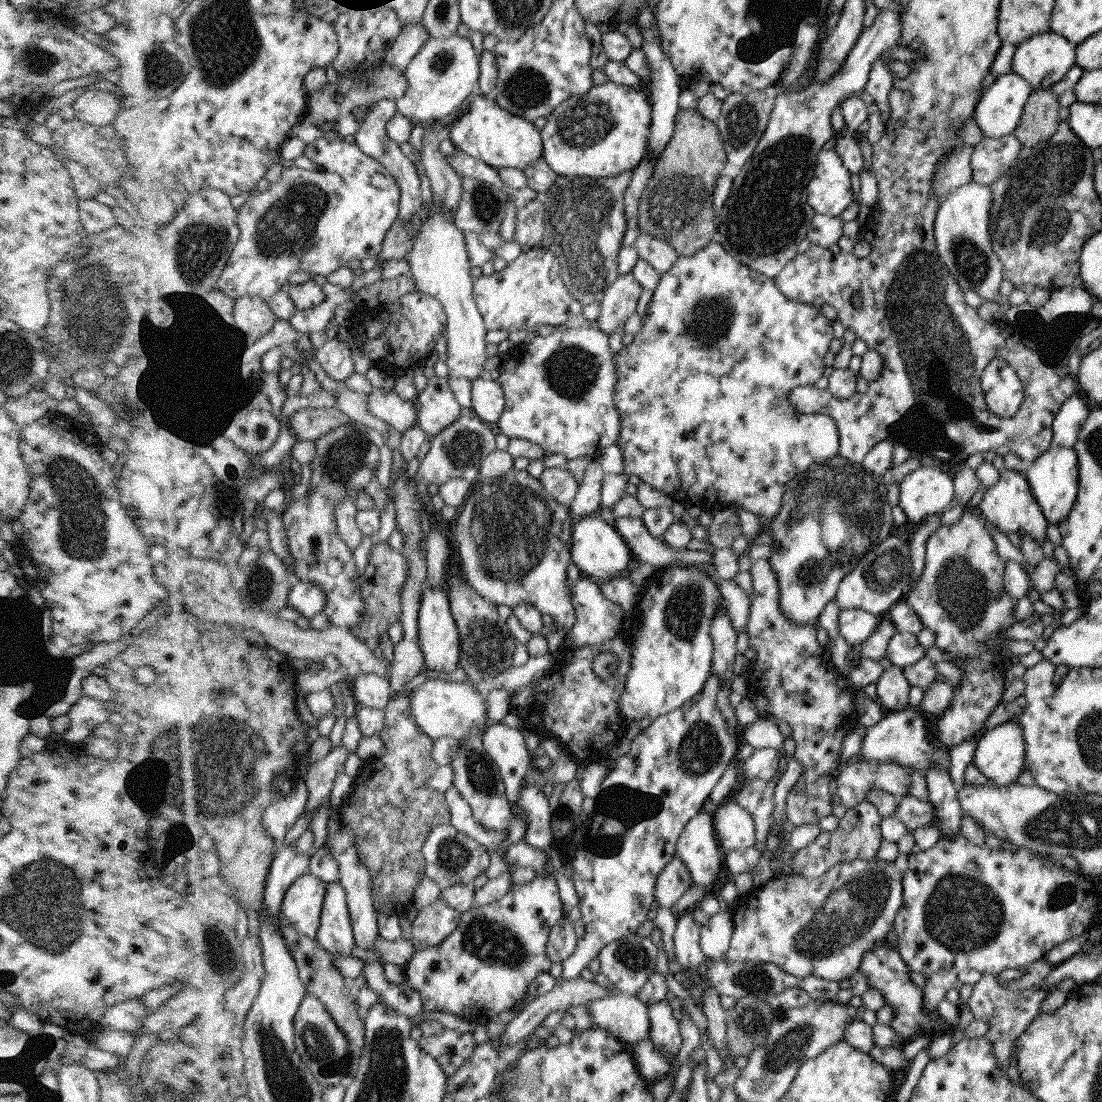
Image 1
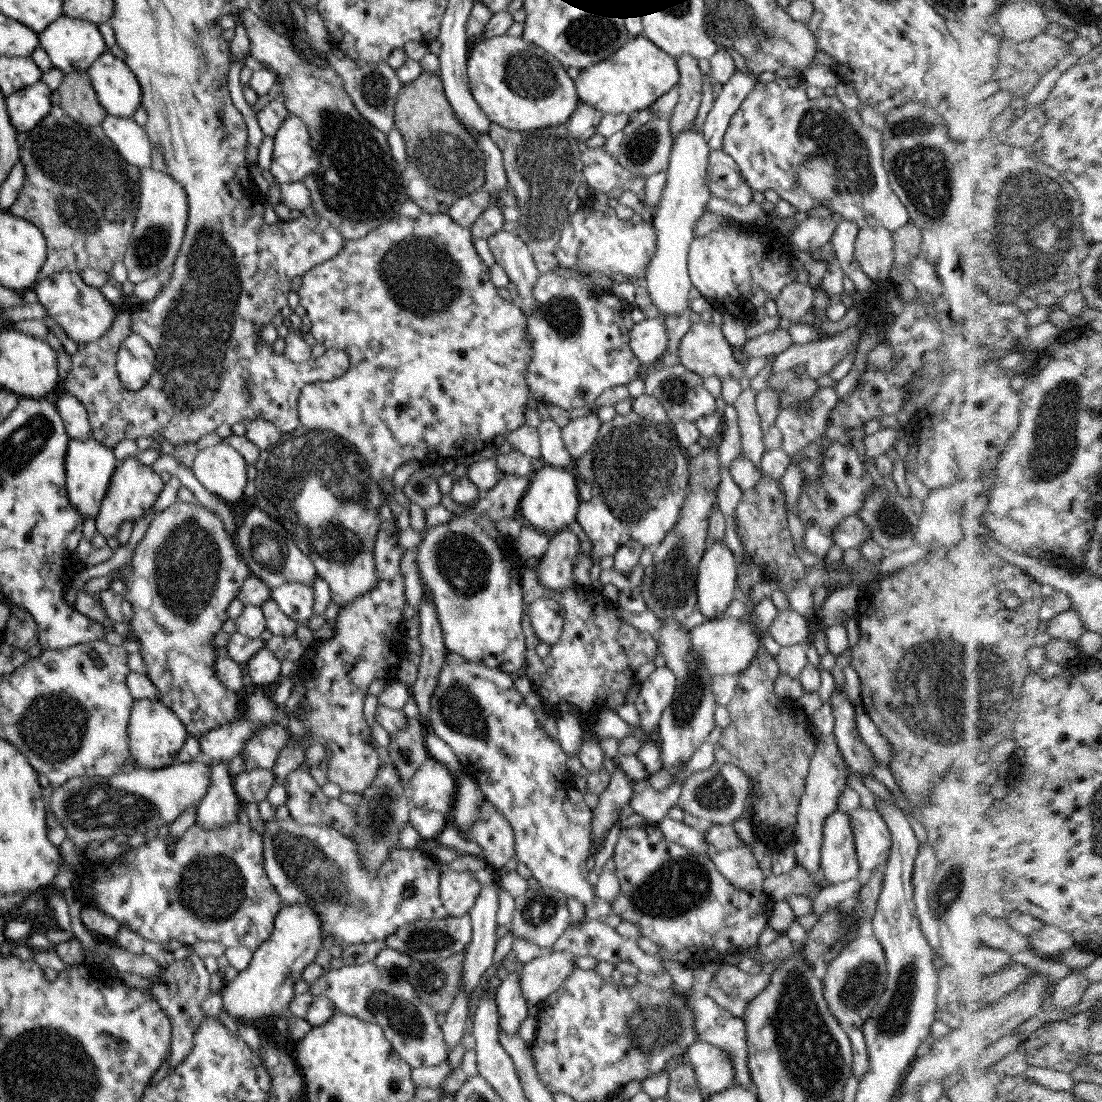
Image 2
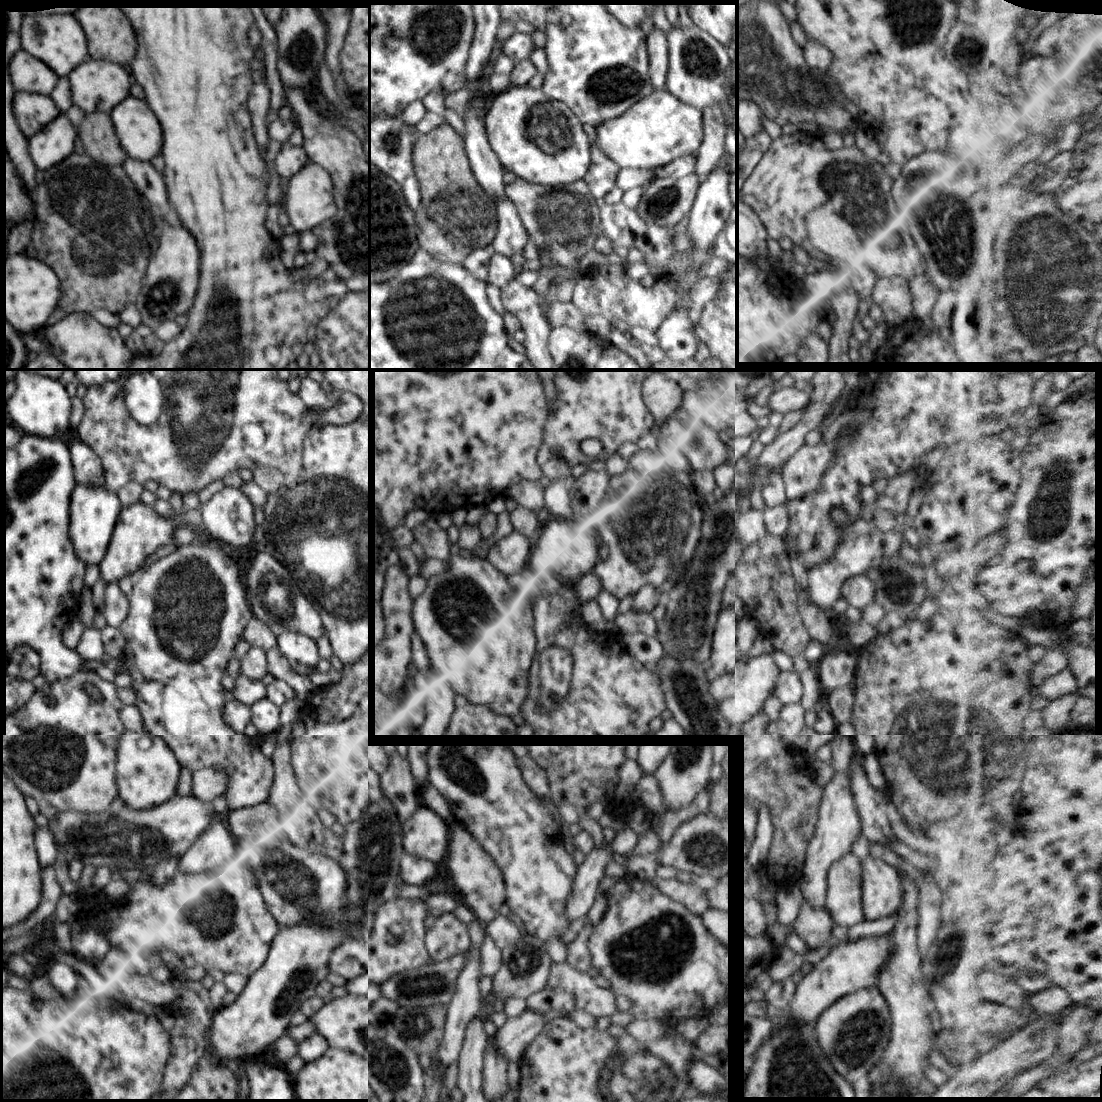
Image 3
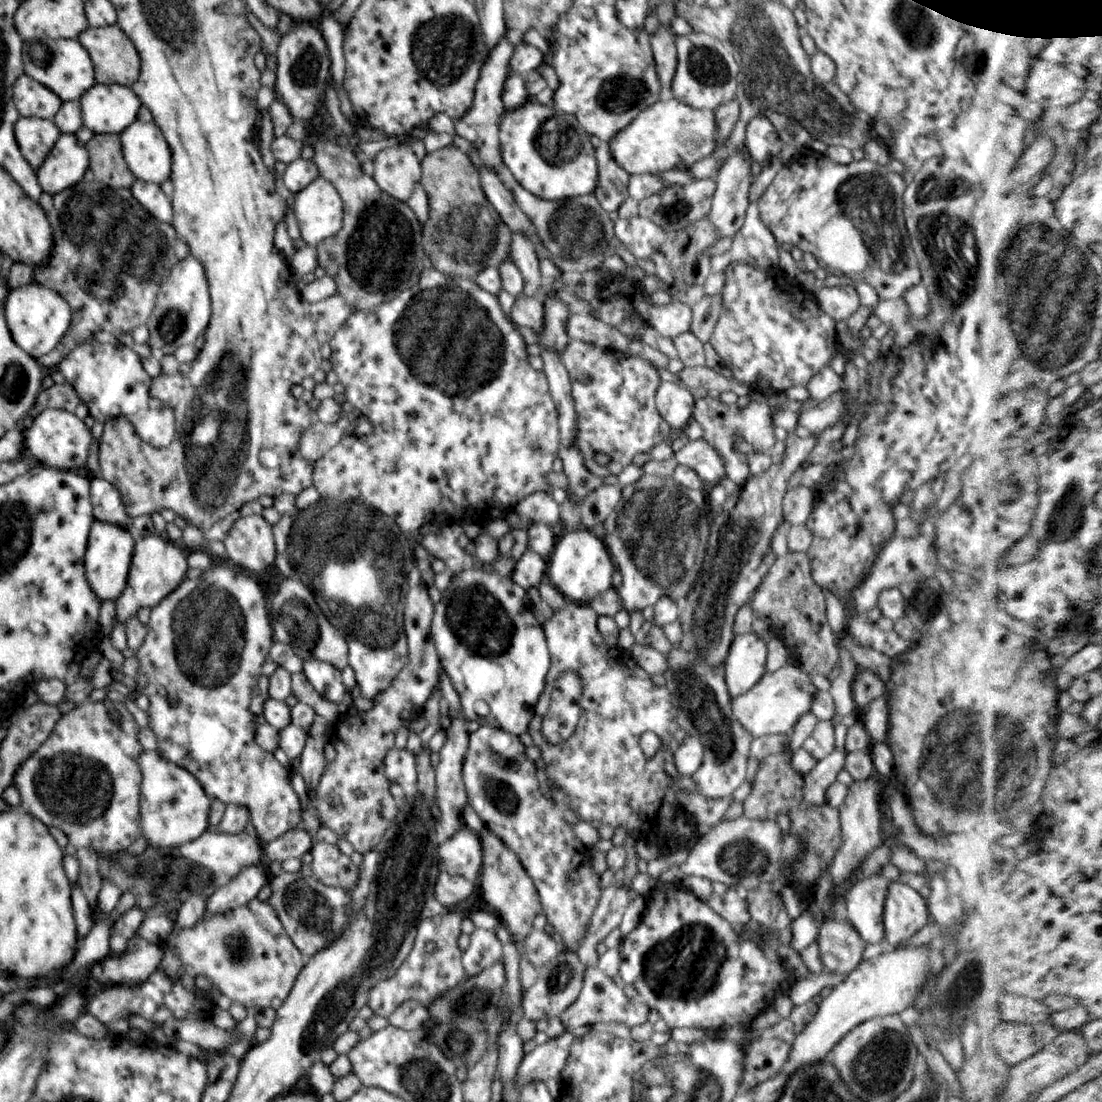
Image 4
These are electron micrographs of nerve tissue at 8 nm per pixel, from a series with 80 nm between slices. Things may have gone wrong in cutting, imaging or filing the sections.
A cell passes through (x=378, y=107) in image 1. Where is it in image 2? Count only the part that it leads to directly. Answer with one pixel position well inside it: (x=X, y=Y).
(x=736, y=92)

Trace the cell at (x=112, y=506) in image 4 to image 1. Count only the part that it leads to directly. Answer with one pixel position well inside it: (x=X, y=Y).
(x=1066, y=425)

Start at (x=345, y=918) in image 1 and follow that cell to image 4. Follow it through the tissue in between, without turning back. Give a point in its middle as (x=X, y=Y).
(x=865, y=903)

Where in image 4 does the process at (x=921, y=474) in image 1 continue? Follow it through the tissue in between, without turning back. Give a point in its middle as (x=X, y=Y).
(x=251, y=545)

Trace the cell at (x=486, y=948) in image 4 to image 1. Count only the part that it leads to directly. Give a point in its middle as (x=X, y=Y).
(x=714, y=937)

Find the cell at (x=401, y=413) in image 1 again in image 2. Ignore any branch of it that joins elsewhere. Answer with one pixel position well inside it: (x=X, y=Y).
(x=772, y=345)

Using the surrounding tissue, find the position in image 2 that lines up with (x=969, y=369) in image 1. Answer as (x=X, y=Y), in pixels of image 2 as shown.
(x=162, y=346)

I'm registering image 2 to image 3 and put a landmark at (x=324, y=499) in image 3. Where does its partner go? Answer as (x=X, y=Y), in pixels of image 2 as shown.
(x=320, y=455)

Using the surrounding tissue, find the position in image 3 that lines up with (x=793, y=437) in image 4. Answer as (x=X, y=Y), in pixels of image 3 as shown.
(x=776, y=423)

